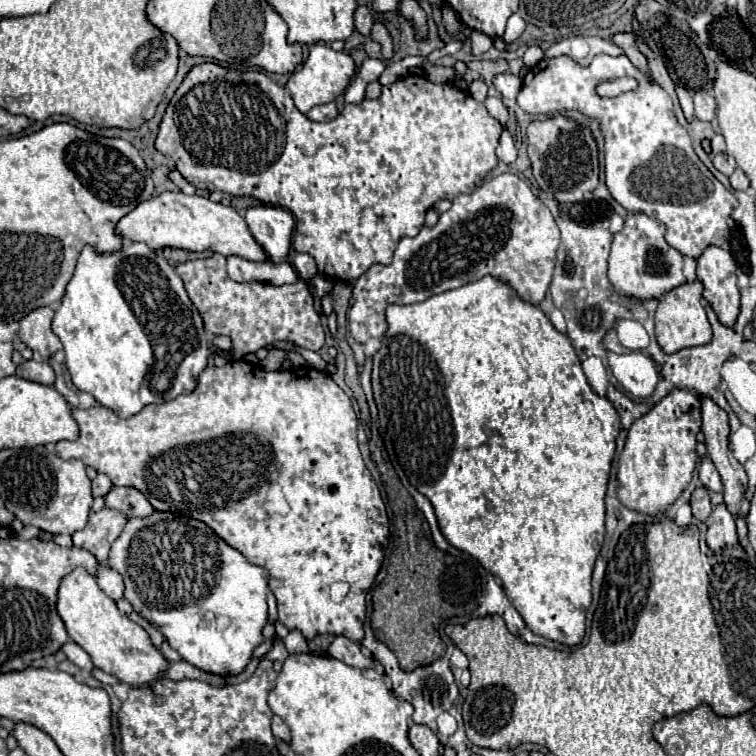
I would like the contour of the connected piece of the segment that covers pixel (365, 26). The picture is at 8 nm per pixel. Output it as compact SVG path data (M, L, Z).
M360 6L354 14L354 24L356 24L356 30L364 36L370 36L370 30L372 30L372 24L374 24L374 18L370 14L370 10L366 6Z

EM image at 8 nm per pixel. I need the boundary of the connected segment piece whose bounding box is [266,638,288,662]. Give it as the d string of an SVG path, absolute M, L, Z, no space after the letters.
M280 638L274 642L274 646L272 646L272 650L266 654L266 658L268 658L268 660L280 660L280 662L284 662L284 660L288 658L288 652L286 652L286 648L284 648L284 644L282 644Z

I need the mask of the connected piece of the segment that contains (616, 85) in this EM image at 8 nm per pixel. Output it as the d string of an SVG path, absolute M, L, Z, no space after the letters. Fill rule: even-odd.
M620 78L620 80L612 80L612 82L600 82L596 86L596 92L598 96L618 96L622 92L628 92L628 90L634 90L638 86L638 82L634 78Z

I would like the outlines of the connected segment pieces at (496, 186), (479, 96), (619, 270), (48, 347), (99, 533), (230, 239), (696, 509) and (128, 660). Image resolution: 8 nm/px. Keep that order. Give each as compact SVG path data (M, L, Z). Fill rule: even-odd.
M512 172L494 176L486 180L480 188L476 188L472 194L458 194L452 200L452 208L440 214L440 220L436 226L432 228L424 226L418 236L402 238L394 252L392 264L388 266L374 264L354 282L354 290L352 290L354 304L348 310L350 334L356 342L362 342L362 344L368 338L380 338L384 336L384 330L386 330L384 310L388 304L424 302L434 294L464 286L468 282L476 282L488 274L510 284L522 300L538 304L546 296L546 290L552 278L558 240L560 240L560 230L554 222L554 216L544 206L544 202L538 196L534 196L530 186Z
M476 80L476 82L472 82L472 84L470 84L468 92L470 92L470 96L472 96L474 100L484 102L484 100L486 100L486 92L488 92L488 86L486 86L486 82L484 82L484 80Z
M642 212L626 218L624 228L614 234L612 250L608 258L608 280L622 296L634 296L638 300L660 298L668 290L686 282L682 274L682 254L664 240L664 224Z
M38 308L20 320L20 330L18 330L20 340L28 348L38 352L42 360L50 360L52 354L62 350L60 340L50 330L52 316L54 316L52 308Z
M102 508L100 512L90 514L84 530L72 536L74 546L92 552L100 562L108 562L110 546L120 536L126 522L128 522L128 516L124 516L120 510Z
M162 192L156 198L150 198L138 204L130 214L126 214L116 232L122 238L130 238L136 242L144 242L150 248L184 248L194 252L212 250L222 256L240 256L252 262L266 262L268 254L264 248L254 240L246 220L232 208L216 204L204 196L186 196L184 192Z
M700 486L700 488L696 488L696 490L692 492L690 506L692 506L694 518L698 518L698 520L706 520L706 518L710 516L710 512L712 512L712 504L710 504L708 494L710 494L710 492L708 492L704 486Z
M78 566L62 578L56 606L68 630L68 636L90 654L96 668L116 676L120 682L130 686L148 684L162 676L162 672L166 670L168 660L160 650L152 646L148 634L138 624L134 624L110 596L106 596L98 588L94 576L90 576L86 568Z

